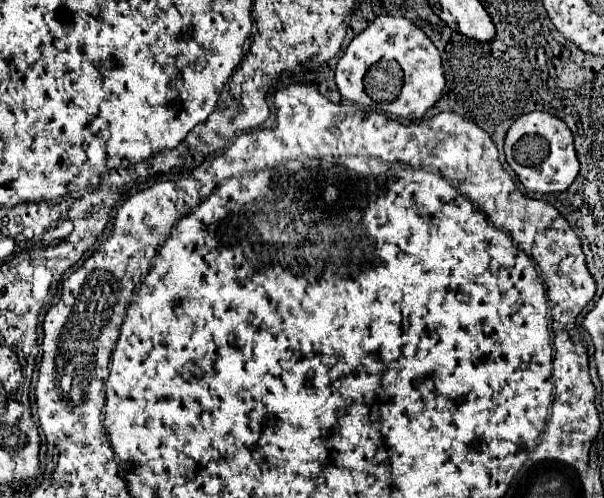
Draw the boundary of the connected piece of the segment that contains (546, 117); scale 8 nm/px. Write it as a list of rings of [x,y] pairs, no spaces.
[[[532,111],[512,123],[506,135],[504,153],[520,183],[534,193],[566,191],[578,175],[578,157],[574,151],[570,129],[562,119],[544,111]]]

